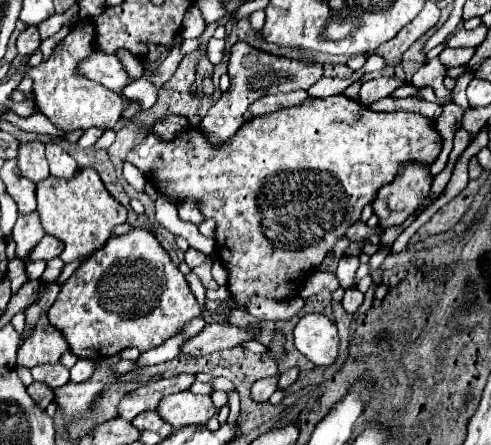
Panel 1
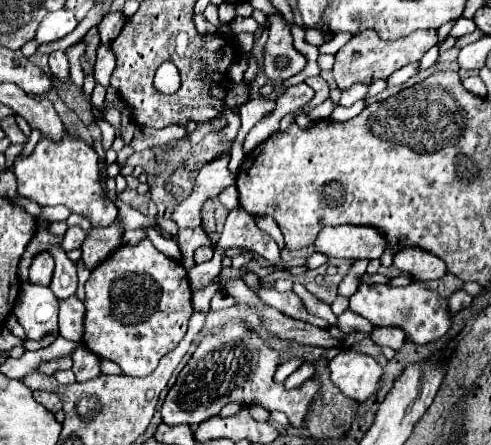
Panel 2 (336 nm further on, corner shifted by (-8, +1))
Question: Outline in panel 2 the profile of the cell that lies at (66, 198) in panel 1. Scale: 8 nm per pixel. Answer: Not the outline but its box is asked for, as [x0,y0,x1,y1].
[14,137,116,227]

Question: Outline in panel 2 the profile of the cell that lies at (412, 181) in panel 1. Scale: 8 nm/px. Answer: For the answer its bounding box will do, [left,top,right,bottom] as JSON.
[314,227,386,259]

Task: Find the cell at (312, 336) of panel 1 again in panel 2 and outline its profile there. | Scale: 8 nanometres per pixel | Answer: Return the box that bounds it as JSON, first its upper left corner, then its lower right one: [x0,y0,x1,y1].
[328,349,382,403]

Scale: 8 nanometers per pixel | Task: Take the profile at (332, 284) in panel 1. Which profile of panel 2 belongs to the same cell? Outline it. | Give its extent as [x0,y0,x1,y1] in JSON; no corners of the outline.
[338,259,368,297]

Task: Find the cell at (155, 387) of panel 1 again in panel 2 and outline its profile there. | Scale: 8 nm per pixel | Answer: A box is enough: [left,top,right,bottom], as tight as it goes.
[162,319,320,429]

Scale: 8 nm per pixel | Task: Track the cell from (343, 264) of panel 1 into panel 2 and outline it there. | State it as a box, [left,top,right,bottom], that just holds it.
[350,281,452,345]

